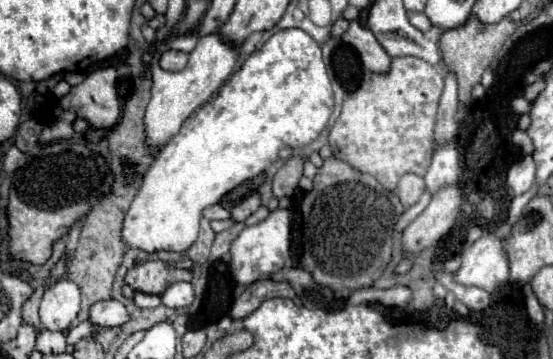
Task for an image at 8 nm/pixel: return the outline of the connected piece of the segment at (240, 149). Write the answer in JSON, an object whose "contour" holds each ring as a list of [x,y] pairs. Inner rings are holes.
{"contour":[[[302,29],[278,31],[262,45],[260,51],[252,53],[230,81],[224,83],[218,97],[202,105],[198,113],[190,115],[178,135],[160,149],[144,173],[142,185],[126,213],[122,241],[128,247],[142,249],[146,253],[188,251],[198,237],[202,211],[208,205],[218,203],[234,187],[268,169],[278,159],[278,151],[282,147],[304,147],[312,143],[330,121],[335,123],[336,119],[332,119],[336,109],[334,81],[338,78],[322,56],[321,45]]]}

